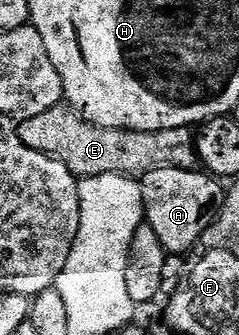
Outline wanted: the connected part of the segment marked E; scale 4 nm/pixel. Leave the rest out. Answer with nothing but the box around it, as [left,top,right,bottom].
[18,105,199,179]

